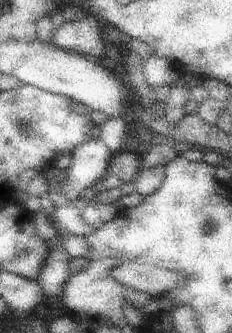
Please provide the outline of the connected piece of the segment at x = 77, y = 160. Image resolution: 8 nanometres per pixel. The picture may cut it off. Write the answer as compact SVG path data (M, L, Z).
M91 137L71 153L71 165L65 169L63 193L69 201L77 201L89 187L101 183L109 175L113 153L101 137Z

